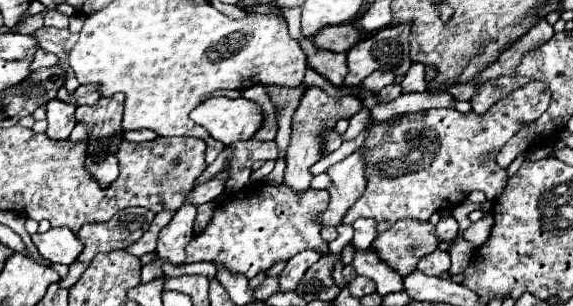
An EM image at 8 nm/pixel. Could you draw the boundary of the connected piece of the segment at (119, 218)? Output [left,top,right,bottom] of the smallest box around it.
[59,207,153,289]

